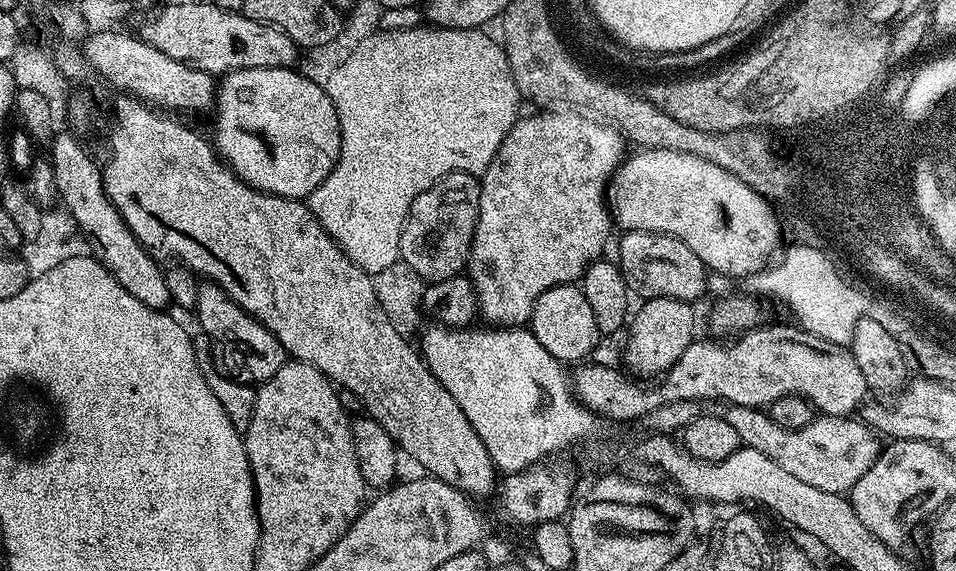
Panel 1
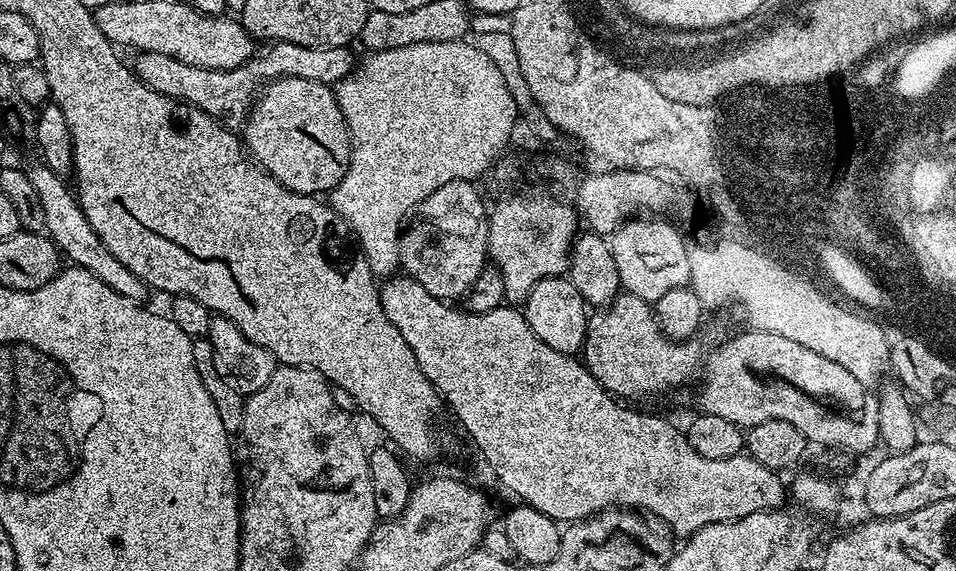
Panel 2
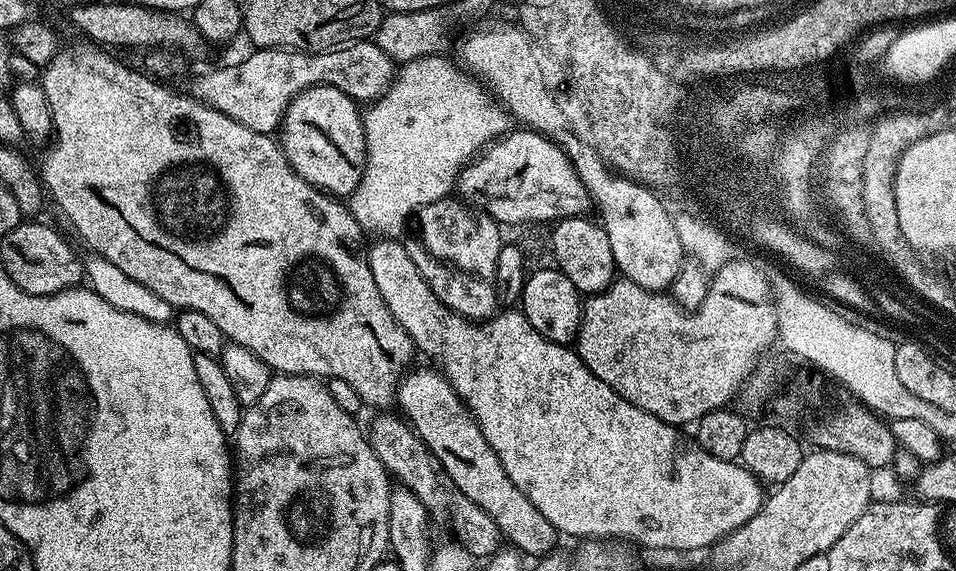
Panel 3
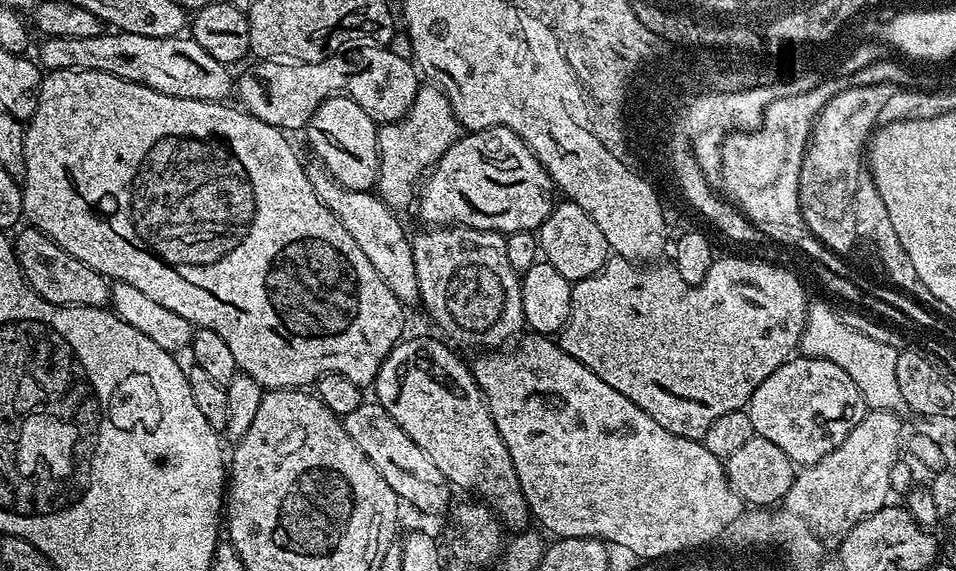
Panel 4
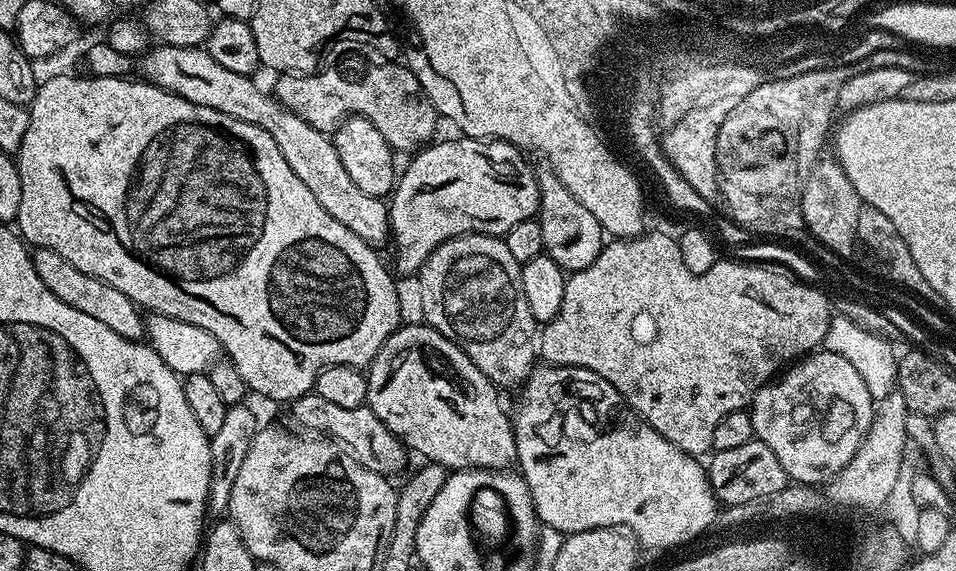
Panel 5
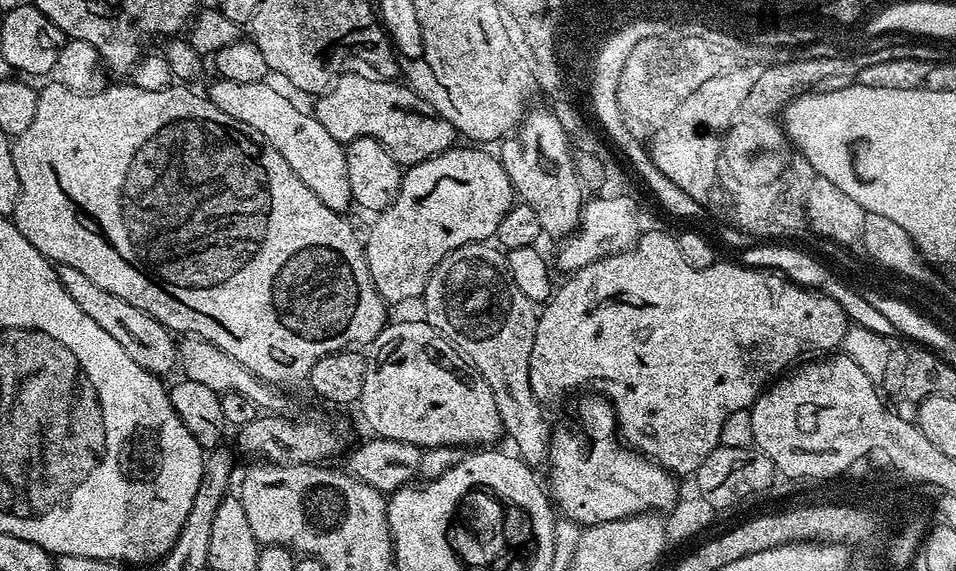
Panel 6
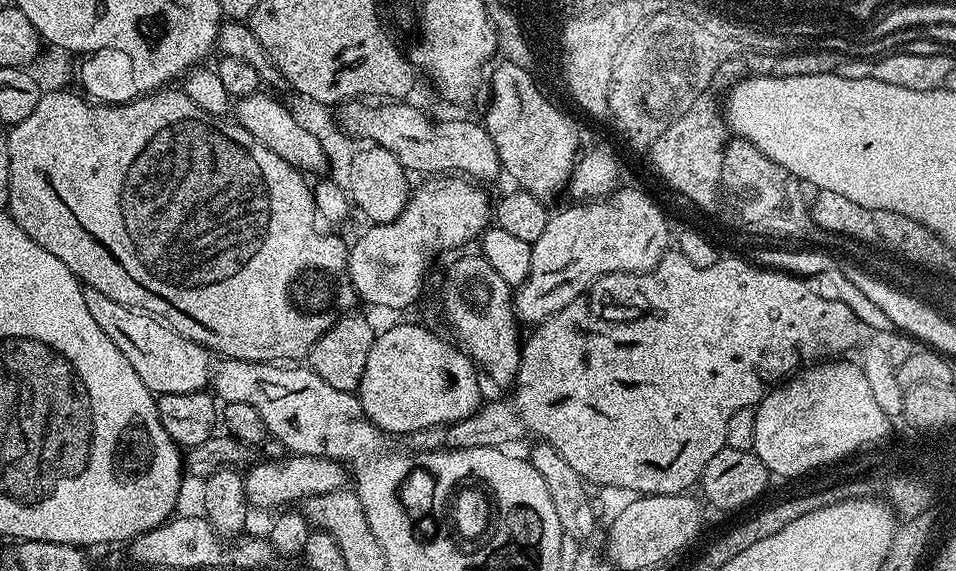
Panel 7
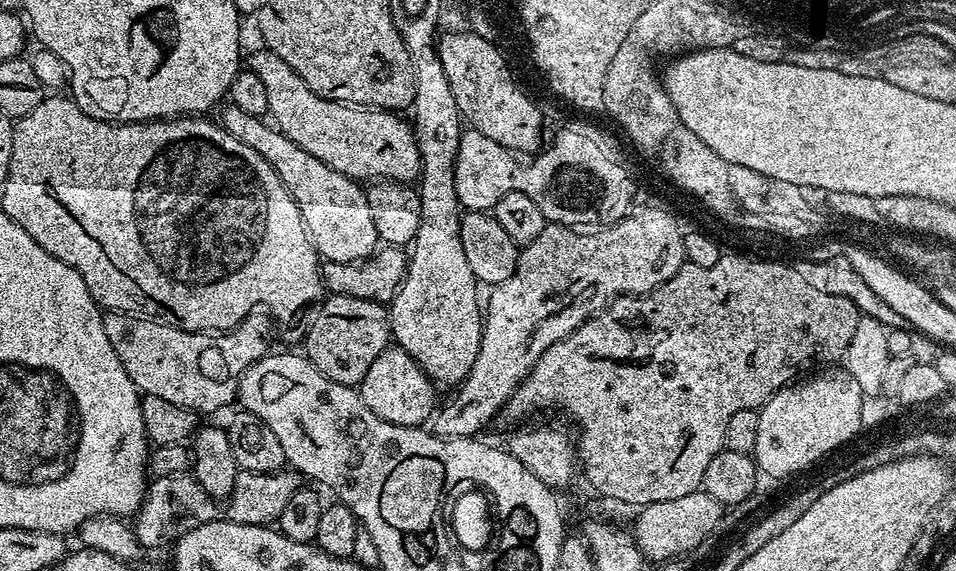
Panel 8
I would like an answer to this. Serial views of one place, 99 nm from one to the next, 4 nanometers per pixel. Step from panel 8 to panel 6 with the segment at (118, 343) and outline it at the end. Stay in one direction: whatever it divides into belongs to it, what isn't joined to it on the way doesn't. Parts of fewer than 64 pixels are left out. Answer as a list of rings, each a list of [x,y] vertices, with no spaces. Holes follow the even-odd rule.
[[[57,264],[55,270],[66,294],[74,298],[82,314],[90,314],[90,318],[94,318],[94,322],[98,322],[98,326],[102,326],[102,330],[106,330],[106,334],[110,334],[110,338],[114,338],[114,342],[118,342],[118,346],[122,346],[122,350],[126,350],[126,354],[138,362],[138,366],[157,374],[165,374],[177,367],[178,344],[173,333],[150,318],[150,314],[138,310],[138,306],[130,306],[130,302],[122,302],[122,298],[118,298],[118,294],[110,294],[110,290],[102,290],[102,286],[90,282],[90,278],[74,270],[74,266]]]

